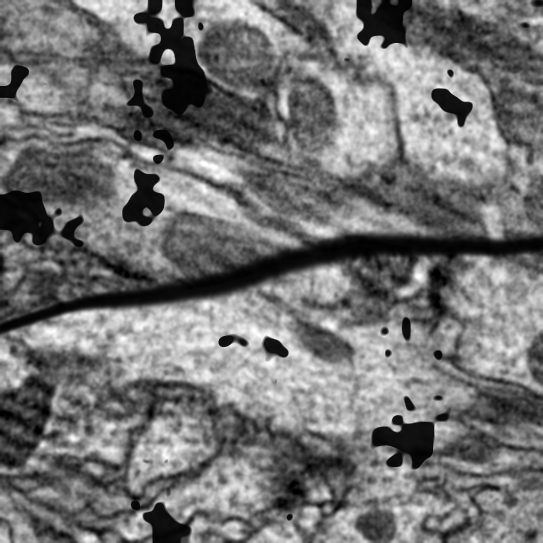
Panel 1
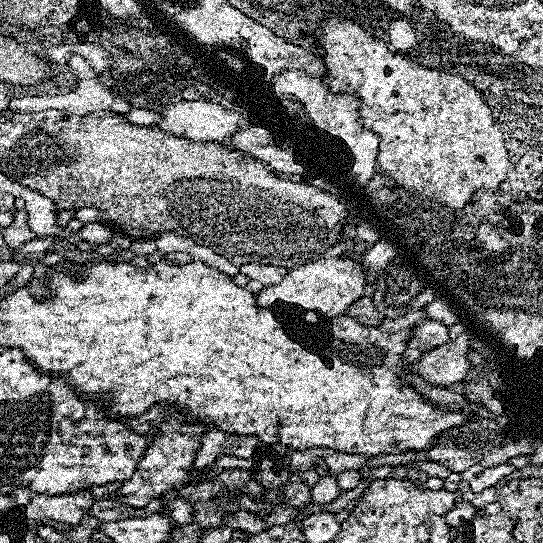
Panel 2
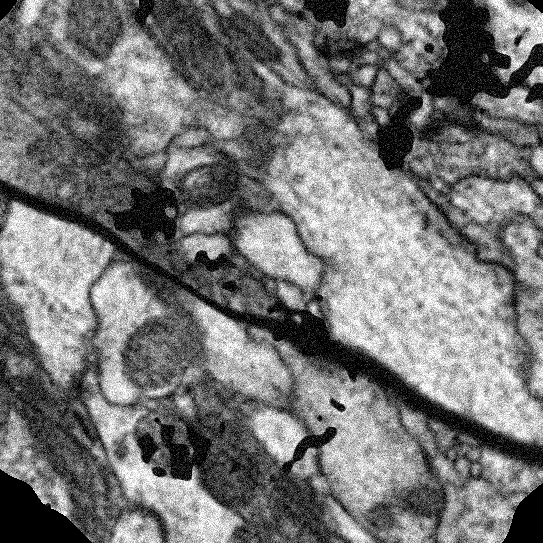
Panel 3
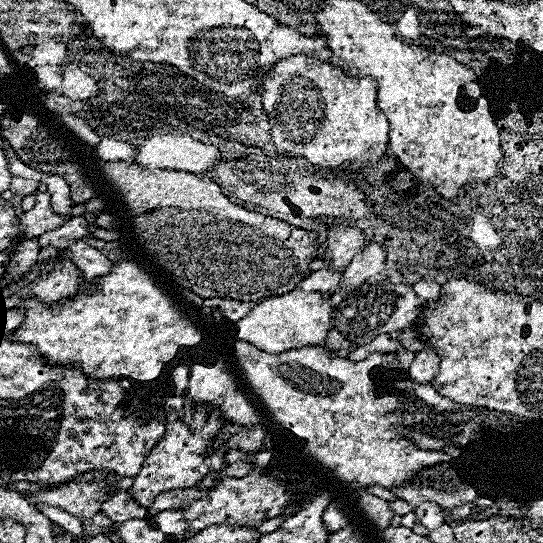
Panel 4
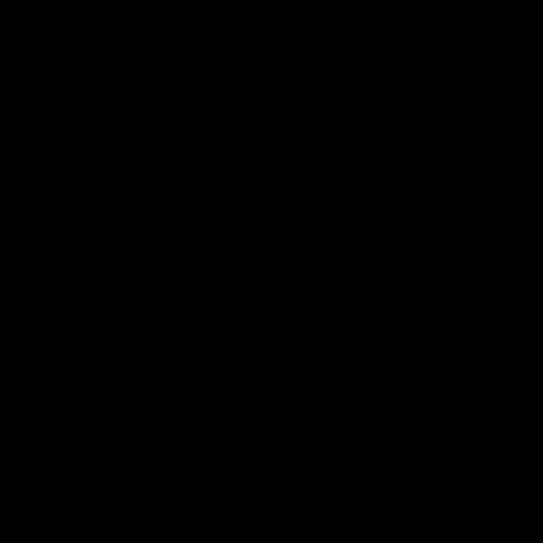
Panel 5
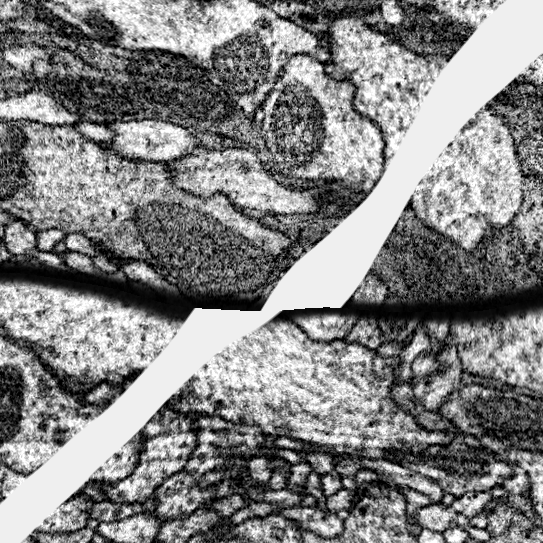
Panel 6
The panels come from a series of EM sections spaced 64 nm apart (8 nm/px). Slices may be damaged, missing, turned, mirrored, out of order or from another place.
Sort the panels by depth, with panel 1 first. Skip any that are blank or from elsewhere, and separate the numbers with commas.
1, 4, 2, 6, 3

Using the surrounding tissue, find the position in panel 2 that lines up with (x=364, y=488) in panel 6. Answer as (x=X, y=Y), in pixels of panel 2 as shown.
(x=364, y=486)

